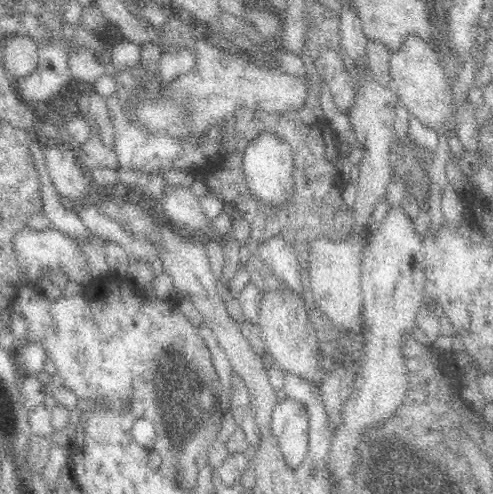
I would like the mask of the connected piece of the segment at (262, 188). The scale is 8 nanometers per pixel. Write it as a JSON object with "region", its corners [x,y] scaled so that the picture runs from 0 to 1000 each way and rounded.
{"region":[[[531,265],[531,271],[519,277],[515,287],[503,291],[497,304],[493,348],[503,383],[523,403],[548,411],[550,417],[568,417],[568,411],[580,409],[582,401],[590,397],[592,346],[592,310],[584,294],[564,277],[564,271]]]}

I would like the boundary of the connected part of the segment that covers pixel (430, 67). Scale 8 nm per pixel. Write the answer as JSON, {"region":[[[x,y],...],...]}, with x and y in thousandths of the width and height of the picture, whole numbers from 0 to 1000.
{"region":[[[830,65],[815,83],[811,97],[791,99],[789,156],[793,180],[803,188],[830,233],[852,243],[868,259],[882,259],[895,249],[907,251],[909,279],[923,275],[921,265],[909,257],[925,223],[915,221],[913,204],[921,200],[919,184],[905,166],[905,154],[892,132],[892,97],[878,95],[864,79],[856,79],[844,65]]]}

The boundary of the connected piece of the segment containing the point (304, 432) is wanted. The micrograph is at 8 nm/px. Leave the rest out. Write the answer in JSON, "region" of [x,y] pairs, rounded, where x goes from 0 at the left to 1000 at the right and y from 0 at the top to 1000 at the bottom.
{"region":[[[580,806],[558,824],[550,868],[580,945],[600,955],[627,915],[627,856],[617,828]]]}

